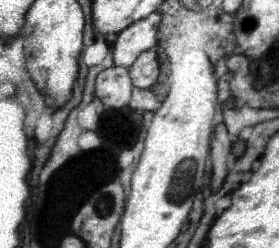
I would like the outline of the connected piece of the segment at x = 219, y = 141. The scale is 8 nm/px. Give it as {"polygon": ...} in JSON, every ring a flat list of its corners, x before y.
{"polygon":[[218,123,214,127,214,137,212,137,212,189,218,189,224,183,224,177,228,173,228,155,232,147,232,137,226,131,224,123]]}

